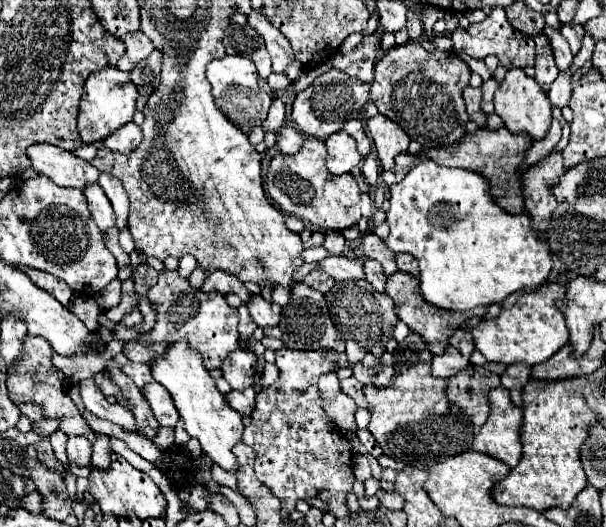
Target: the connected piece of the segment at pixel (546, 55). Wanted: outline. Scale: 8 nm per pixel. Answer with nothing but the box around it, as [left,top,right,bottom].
[534,34,558,92]

